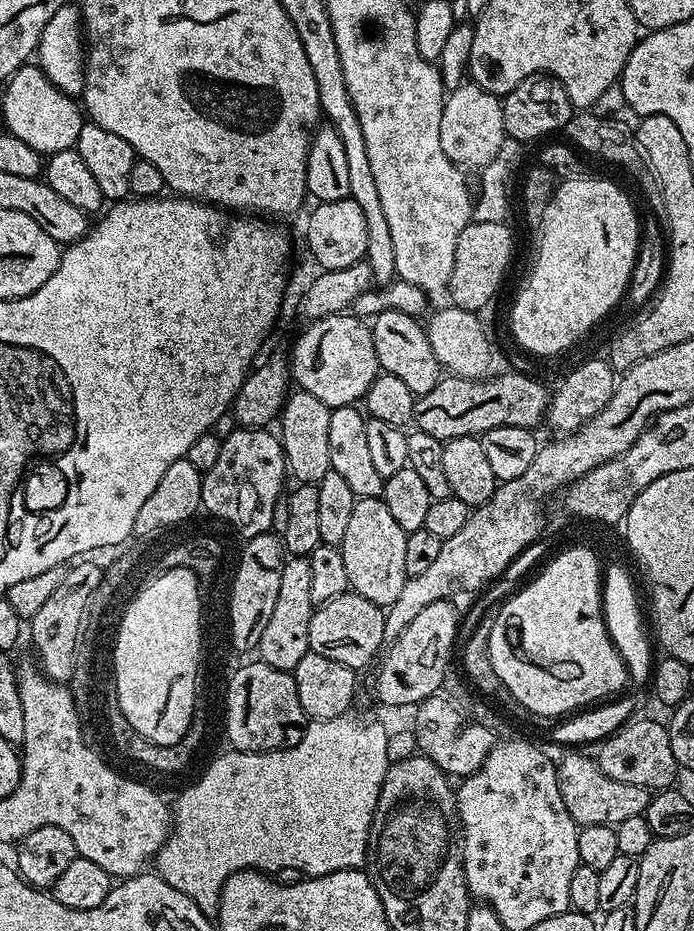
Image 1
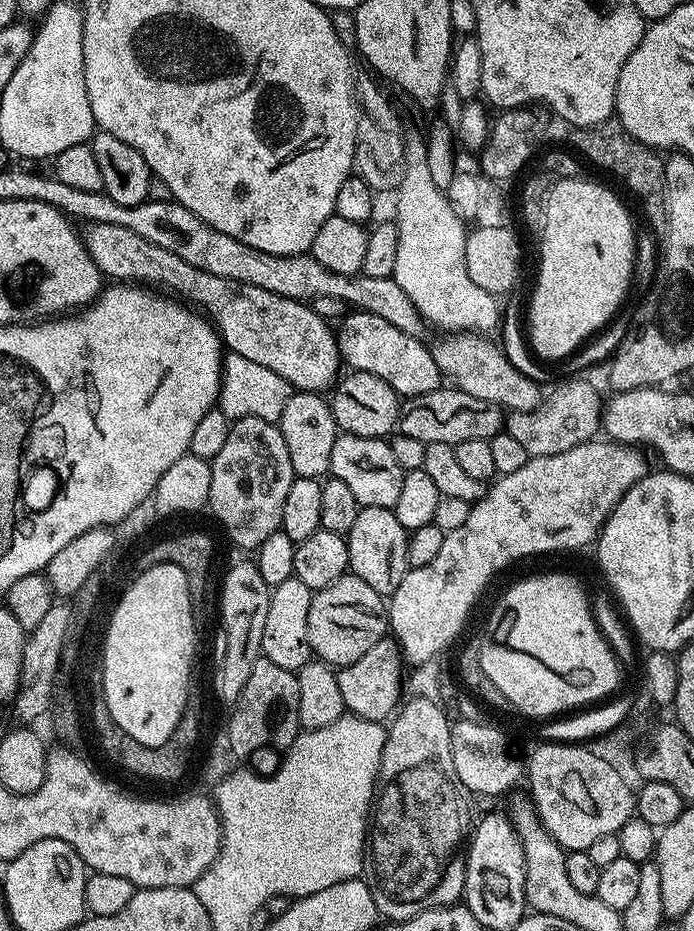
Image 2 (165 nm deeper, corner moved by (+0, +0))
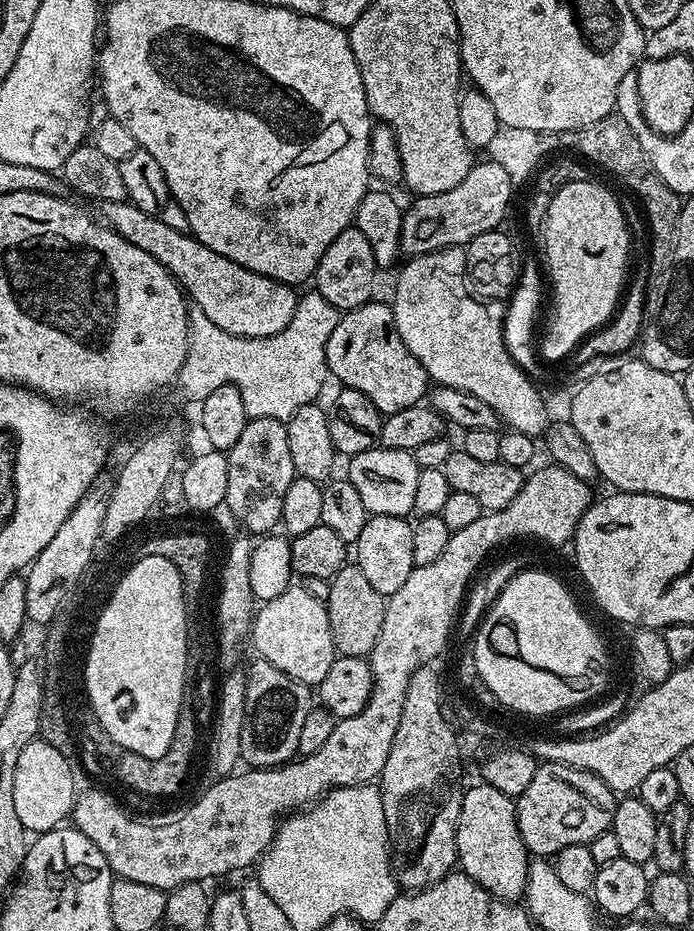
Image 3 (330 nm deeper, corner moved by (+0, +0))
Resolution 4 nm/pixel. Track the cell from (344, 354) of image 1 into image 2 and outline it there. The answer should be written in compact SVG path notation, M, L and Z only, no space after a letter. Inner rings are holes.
M90 224L83 229L82 239L90 258L94 258L105 277L113 276L111 279L116 282L131 282L137 286L159 290L169 297L179 298L203 310L216 325L216 331L220 333L221 341L228 352L250 358L259 366L272 370L279 378L284 378L291 384L293 389L323 393L331 389L341 375L342 361L337 333L333 325L305 301L282 298L270 290L262 290L262 286L250 286L234 282L230 278L218 278L218 274L210 274L206 270L198 270L190 266L190 262L182 262L178 254L170 254L170 250L162 250L162 246L154 246L154 242L146 242L146 238L134 234L134 230L126 230L126 226Z

